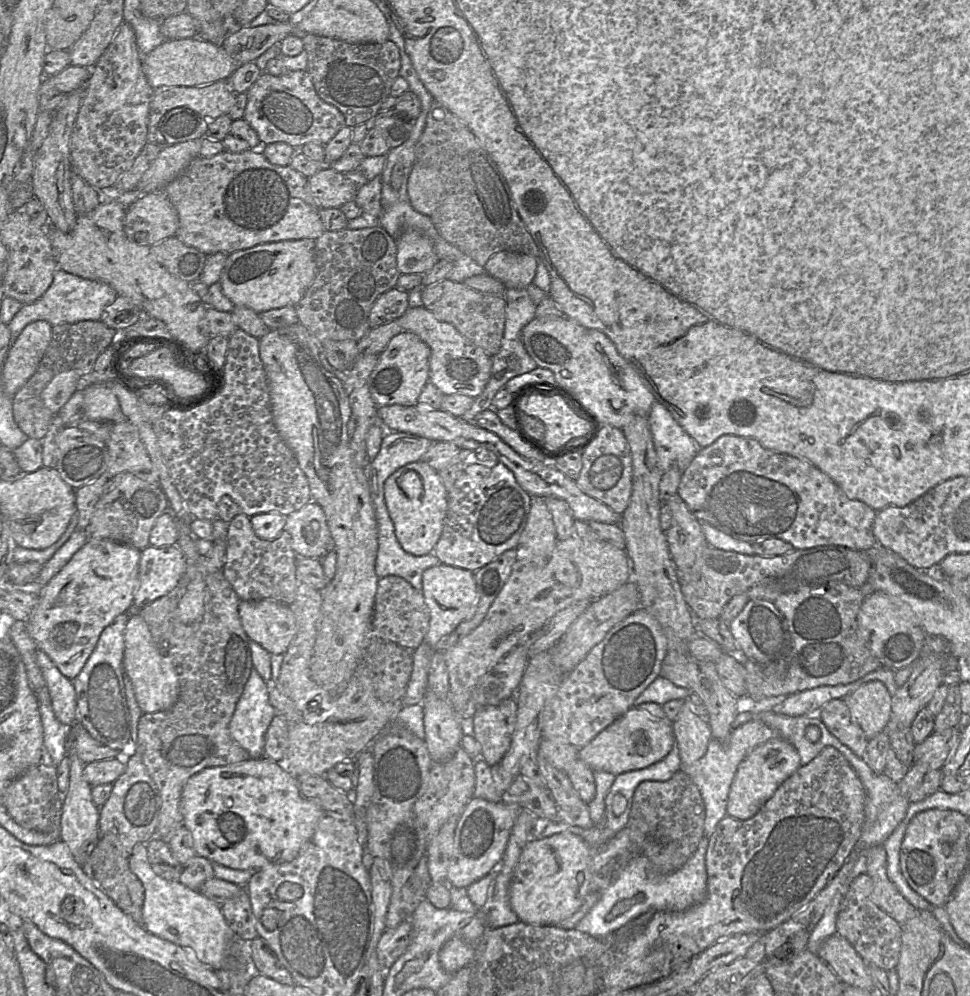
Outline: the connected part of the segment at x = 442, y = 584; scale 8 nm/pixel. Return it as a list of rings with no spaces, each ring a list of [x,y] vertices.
[[[444,564],[430,567],[422,574],[421,592],[430,613],[429,628],[424,642],[434,649],[436,644],[451,634],[460,623],[473,617],[478,604],[474,572]]]

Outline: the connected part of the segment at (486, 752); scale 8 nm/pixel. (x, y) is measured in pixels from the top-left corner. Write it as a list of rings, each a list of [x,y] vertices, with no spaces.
[[[515,697],[498,705],[485,706],[472,715],[474,738],[480,743],[481,758],[490,766],[497,765],[508,751],[517,721]]]

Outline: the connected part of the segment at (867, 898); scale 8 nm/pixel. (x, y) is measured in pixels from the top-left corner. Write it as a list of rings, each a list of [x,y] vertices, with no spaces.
[[[866,873],[852,881],[837,915],[837,933],[849,941],[867,964],[889,971],[895,969],[899,961],[902,927],[875,904],[872,892],[873,881]]]

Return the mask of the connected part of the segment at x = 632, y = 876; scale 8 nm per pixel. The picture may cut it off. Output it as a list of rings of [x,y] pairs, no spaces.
[[[703,837],[687,862],[668,875],[658,874],[643,854],[632,856],[574,929],[590,936],[605,936],[649,910],[683,911],[701,903],[707,896],[705,855],[708,845],[709,839]]]

